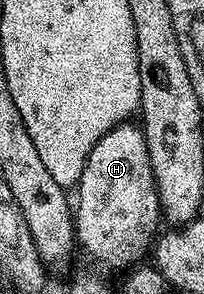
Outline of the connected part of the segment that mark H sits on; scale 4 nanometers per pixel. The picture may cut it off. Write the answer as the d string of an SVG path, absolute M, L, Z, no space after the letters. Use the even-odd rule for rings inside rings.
M131 122L117 125L114 129L106 132L99 141L94 145L94 149L90 149L86 165L80 174L80 182L78 190L74 195L74 222L76 224L76 243L84 246L84 251L92 259L97 259L104 267L120 267L119 269L127 269L133 265L139 264L144 254L149 254L150 246L153 244L154 236L157 234L155 223L161 222L162 212L160 210L160 195L156 192L156 182L154 181L154 173L150 165L150 157L148 156L148 146L144 140L144 132L139 126L132 127Z

